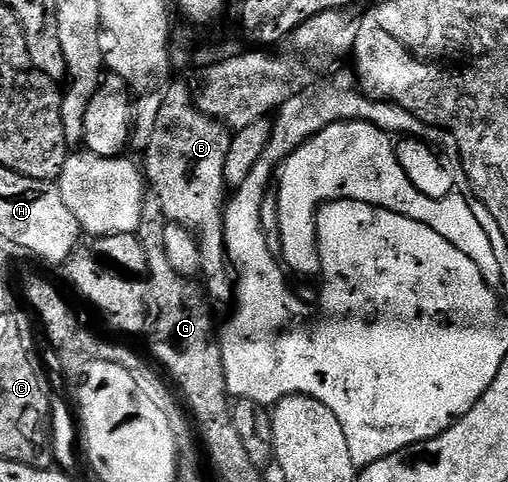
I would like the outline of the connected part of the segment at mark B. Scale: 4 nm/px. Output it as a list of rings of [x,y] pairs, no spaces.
[[[175,82],[168,87],[170,90],[166,92],[165,99],[162,100],[161,107],[157,110],[157,118],[152,119],[153,131],[149,134],[149,143],[143,147],[143,154],[145,154],[143,177],[148,189],[159,200],[166,220],[172,225],[187,228],[196,235],[201,261],[200,277],[205,278],[203,286],[210,299],[214,303],[225,302],[228,298],[230,301],[235,294],[235,274],[231,269],[225,243],[224,208],[227,201],[225,165],[227,164],[227,152],[231,148],[231,131],[222,122],[208,118],[205,113],[197,109],[190,87],[188,90],[183,83]]]

